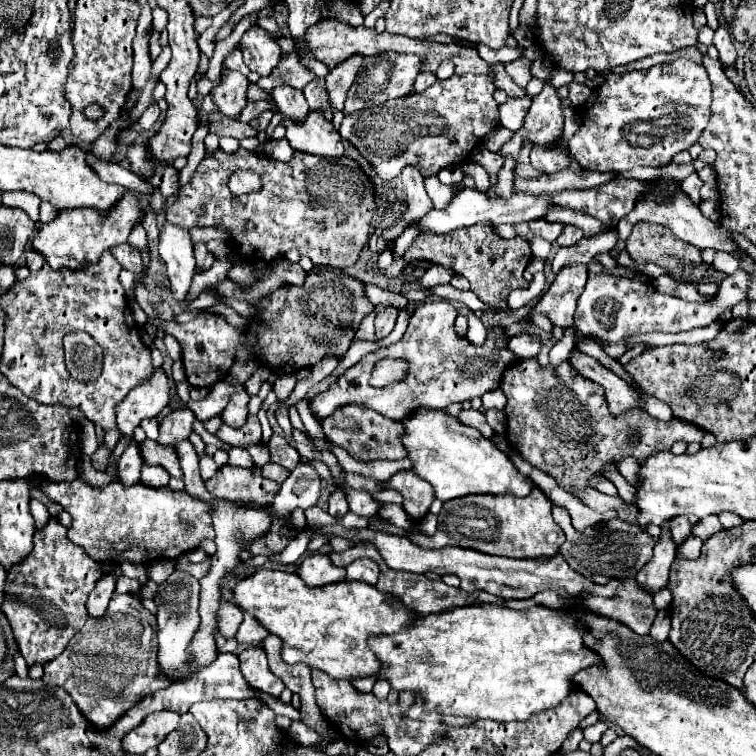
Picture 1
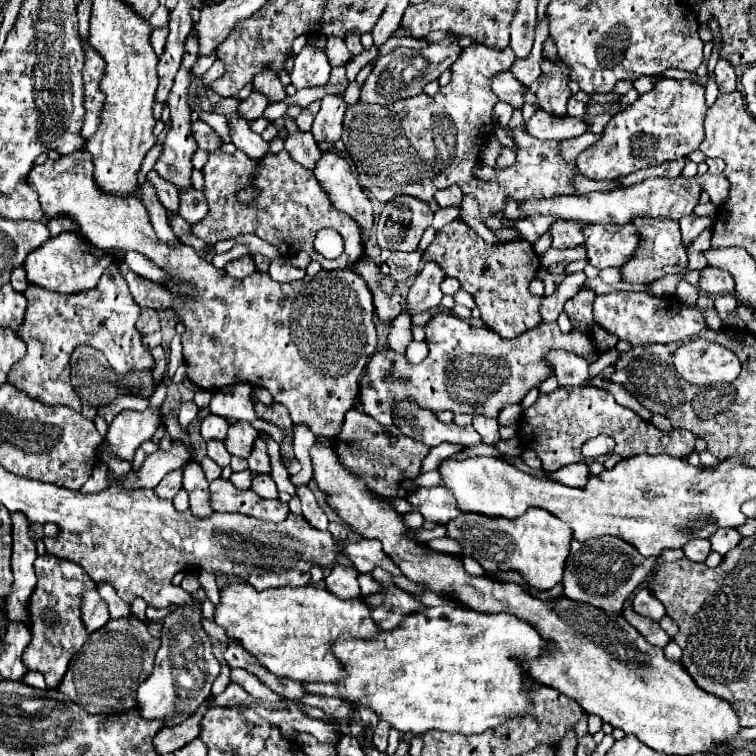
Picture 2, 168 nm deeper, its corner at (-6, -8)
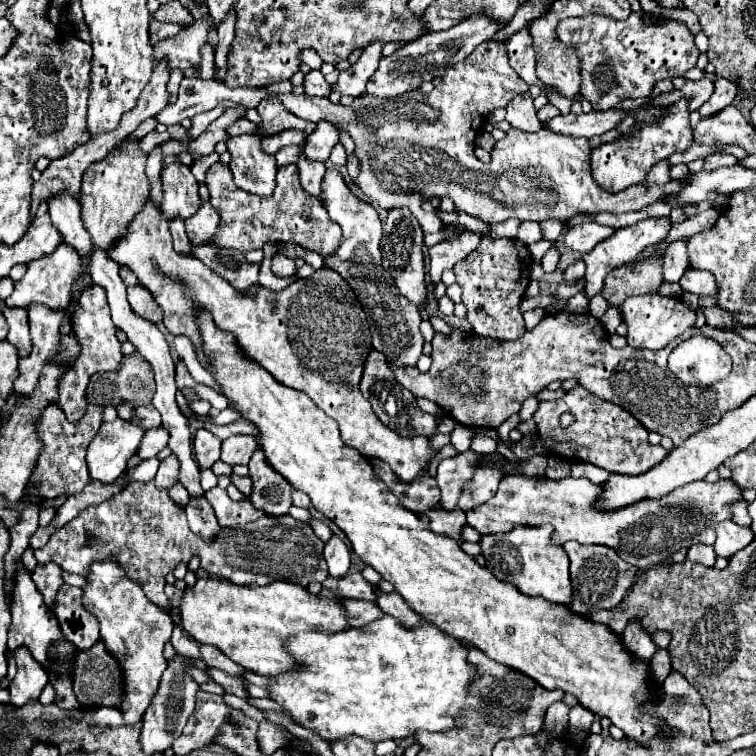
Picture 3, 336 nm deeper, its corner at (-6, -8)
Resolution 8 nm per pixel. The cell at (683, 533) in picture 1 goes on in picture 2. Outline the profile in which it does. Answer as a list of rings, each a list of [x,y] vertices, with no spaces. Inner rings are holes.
[[[695,538],[695,540],[689,540],[685,546],[683,546],[683,552],[689,560],[693,562],[705,562],[705,558],[709,556],[711,552],[711,546],[709,546],[709,540],[703,540],[703,538]]]

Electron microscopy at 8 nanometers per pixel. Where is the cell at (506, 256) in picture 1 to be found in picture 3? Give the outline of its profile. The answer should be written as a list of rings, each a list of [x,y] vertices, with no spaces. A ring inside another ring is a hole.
[[[487,236],[481,238],[481,244],[465,260],[455,264],[453,272],[457,276],[457,284],[463,290],[467,320],[471,322],[475,334],[495,340],[517,340],[527,332],[519,304],[529,284],[531,264],[531,252],[523,242],[507,238],[495,240]]]

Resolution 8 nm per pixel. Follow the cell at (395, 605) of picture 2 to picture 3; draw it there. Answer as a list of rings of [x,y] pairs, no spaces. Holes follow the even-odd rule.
[[[347,599],[339,600],[347,610],[351,626],[367,626],[383,616],[383,610],[375,602],[367,600]]]

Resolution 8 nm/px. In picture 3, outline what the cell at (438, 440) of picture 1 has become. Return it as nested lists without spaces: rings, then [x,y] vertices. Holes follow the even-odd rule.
[[[503,476],[499,482],[499,490],[493,498],[489,498],[485,504],[479,504],[471,510],[467,510],[467,524],[477,528],[481,534],[489,532],[507,532],[517,524],[531,524],[531,526],[543,526],[551,524],[555,528],[553,540],[555,544],[565,544],[567,540],[577,540],[581,544],[605,544],[609,548],[615,548],[623,560],[629,564],[635,564],[639,570],[647,570],[649,566],[663,564],[669,554],[687,548],[695,542],[713,544],[715,524],[721,520],[729,520],[733,514],[733,504],[743,500],[743,490],[733,480],[717,480],[713,484],[705,480],[691,482],[683,488],[675,488],[663,498],[647,498],[639,500],[635,504],[617,508],[617,510],[601,510],[597,508],[597,496],[603,492],[603,484],[595,484],[587,478],[563,478],[563,480],[549,480],[549,478],[525,478],[525,476]]]

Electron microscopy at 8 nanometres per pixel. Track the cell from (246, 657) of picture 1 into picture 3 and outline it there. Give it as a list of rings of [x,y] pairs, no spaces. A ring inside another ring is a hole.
[[[209,668],[207,672],[209,672],[209,676],[213,676],[213,680],[217,684],[221,684],[225,688],[225,692],[235,694],[235,696],[241,696],[241,698],[247,698],[249,696],[247,690],[245,690],[247,680],[235,678],[235,676],[229,676],[229,674],[223,674],[223,670],[215,670],[215,668]]]

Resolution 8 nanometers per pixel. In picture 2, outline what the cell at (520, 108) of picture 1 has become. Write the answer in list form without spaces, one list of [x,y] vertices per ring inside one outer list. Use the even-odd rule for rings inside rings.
[[[535,112],[525,124],[527,132],[535,138],[551,140],[569,140],[587,132],[587,122],[583,116],[551,116],[549,112]]]

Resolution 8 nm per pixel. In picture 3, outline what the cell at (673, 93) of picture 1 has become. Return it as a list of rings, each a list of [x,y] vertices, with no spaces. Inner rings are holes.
[[[689,98],[663,108],[663,116],[653,122],[635,122],[633,134],[623,134],[619,140],[603,144],[591,152],[591,174],[595,182],[607,192],[619,192],[645,180],[653,164],[667,160],[675,152],[685,152],[693,144],[693,128],[689,124]]]

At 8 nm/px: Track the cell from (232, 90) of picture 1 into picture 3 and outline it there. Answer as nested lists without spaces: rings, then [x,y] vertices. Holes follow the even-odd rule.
[[[257,134],[231,136],[227,150],[231,154],[229,166],[235,184],[251,194],[269,196],[275,188],[277,164],[275,158],[261,148],[261,138]]]

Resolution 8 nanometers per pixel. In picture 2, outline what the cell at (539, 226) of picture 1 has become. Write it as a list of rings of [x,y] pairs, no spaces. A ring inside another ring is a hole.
[[[557,220],[549,232],[553,236],[553,248],[557,250],[565,250],[565,248],[575,248],[583,244],[583,228],[587,226],[587,222],[565,222],[565,220]]]

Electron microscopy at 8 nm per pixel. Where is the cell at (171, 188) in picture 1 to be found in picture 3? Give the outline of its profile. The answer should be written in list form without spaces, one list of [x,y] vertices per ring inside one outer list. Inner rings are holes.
[[[203,202],[199,210],[189,220],[185,220],[185,230],[189,240],[193,240],[193,244],[211,242],[217,226],[219,226],[219,214],[213,210],[209,202]]]

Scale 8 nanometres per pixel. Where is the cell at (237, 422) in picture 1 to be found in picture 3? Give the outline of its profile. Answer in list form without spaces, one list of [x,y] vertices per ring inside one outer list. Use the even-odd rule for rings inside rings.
[[[235,434],[223,440],[221,448],[221,460],[235,466],[235,464],[247,464],[251,454],[257,450],[257,442],[253,436],[247,434]]]

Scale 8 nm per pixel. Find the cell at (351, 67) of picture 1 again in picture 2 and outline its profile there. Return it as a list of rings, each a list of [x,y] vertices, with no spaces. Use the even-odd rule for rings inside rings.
[[[325,96],[321,100],[321,110],[315,116],[311,134],[313,138],[321,142],[337,142],[341,138],[343,130],[343,114],[347,104],[341,96]]]

